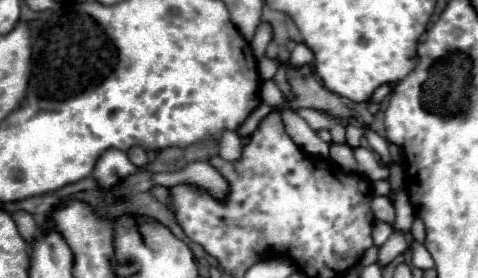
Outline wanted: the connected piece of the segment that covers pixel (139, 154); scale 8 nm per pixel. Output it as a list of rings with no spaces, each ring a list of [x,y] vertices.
[[[135,146],[135,148],[131,148],[129,152],[127,152],[127,156],[129,156],[129,160],[135,164],[135,166],[139,166],[139,168],[143,168],[143,166],[147,166],[147,152],[141,148],[141,146]]]

